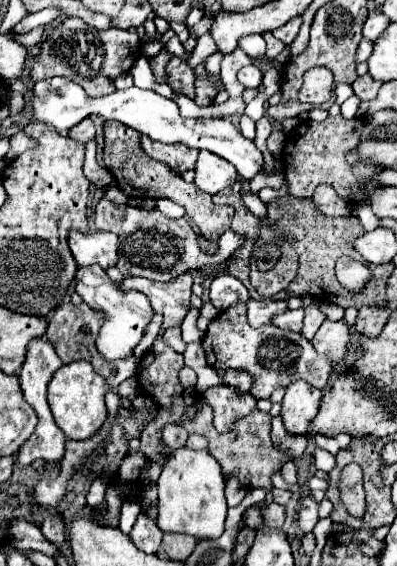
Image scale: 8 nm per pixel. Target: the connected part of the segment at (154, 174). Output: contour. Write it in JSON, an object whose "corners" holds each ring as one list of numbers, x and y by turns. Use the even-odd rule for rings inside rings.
{"corners":[[106,121,104,123,104,165,118,181,118,187,128,197,150,197,160,199,168,197,174,203,182,205,186,209,186,215,194,221,194,225,200,229,204,239,216,243,224,231,230,229,230,221,234,215,234,209,228,205,214,205,208,193,202,193,194,183,186,183,176,171,172,171,166,163,160,163,144,153,140,147,140,133,134,129,118,123,118,121]]}

